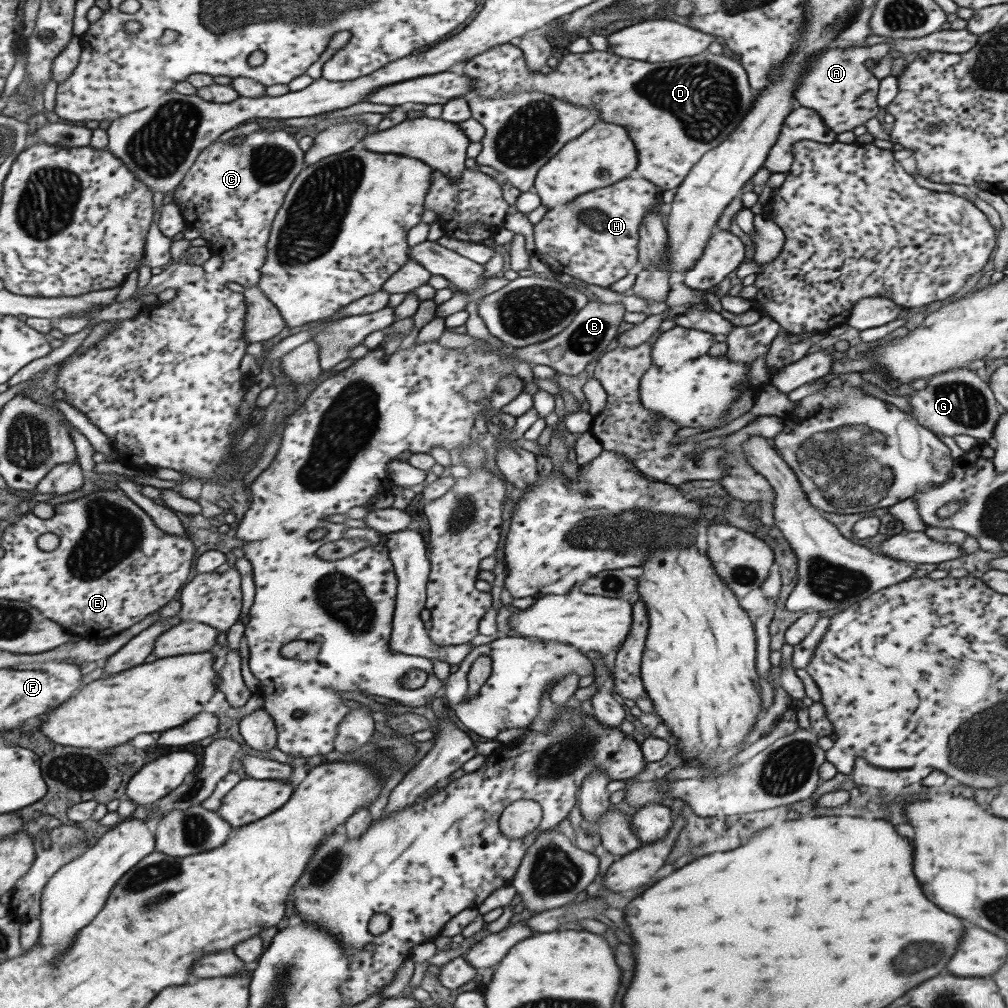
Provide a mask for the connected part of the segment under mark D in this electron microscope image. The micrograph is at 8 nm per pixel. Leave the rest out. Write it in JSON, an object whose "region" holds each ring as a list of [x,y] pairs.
{"region":[[[509,42],[472,56],[464,62],[459,71],[471,79],[472,92],[468,97],[497,98],[508,92],[536,90],[577,106],[586,106],[586,108],[594,106],[598,110],[598,119],[622,126],[635,145],[637,162],[633,175],[648,180],[660,190],[677,188],[693,164],[705,152],[715,149],[735,130],[735,126],[743,120],[754,101],[746,72],[740,62],[722,54],[716,55],[707,51],[666,63],[621,58],[608,50],[568,52],[549,72],[542,74],[539,71],[530,71],[523,52],[516,47],[516,43]]]}

